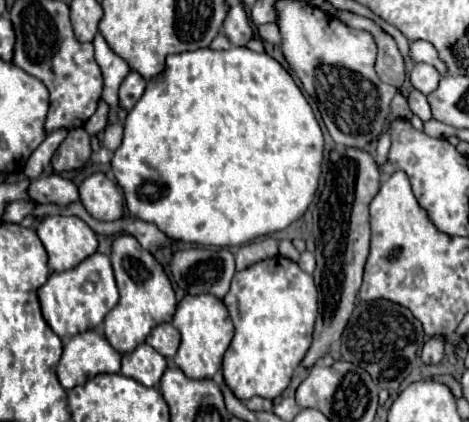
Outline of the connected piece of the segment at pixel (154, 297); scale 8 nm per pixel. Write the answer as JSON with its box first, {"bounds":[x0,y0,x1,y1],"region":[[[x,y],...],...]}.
{"bounds":[104,235,176,355],"region":[[[120,235],[112,245],[110,259],[120,291],[120,301],[104,319],[104,335],[108,343],[124,355],[144,343],[152,327],[172,321],[172,315],[176,311],[176,297],[172,283],[160,263],[146,249],[142,249],[134,237]]]}

